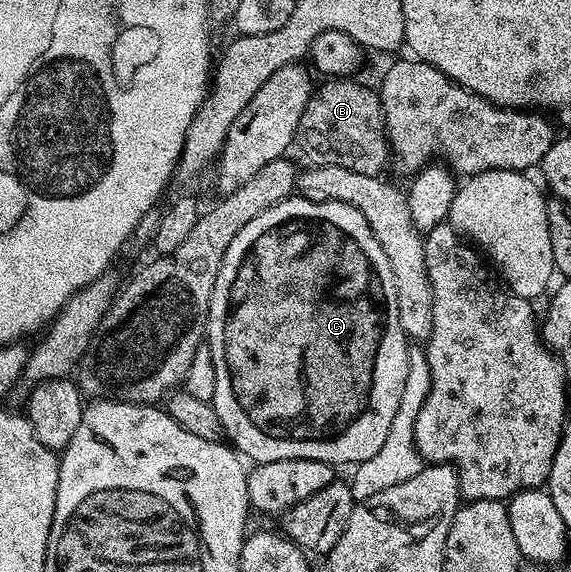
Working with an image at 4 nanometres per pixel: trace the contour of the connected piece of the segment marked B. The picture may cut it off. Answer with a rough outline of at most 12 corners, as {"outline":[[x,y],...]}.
{"outline":[[328,78],[302,110],[311,165],[380,176],[390,160],[375,87]]}

